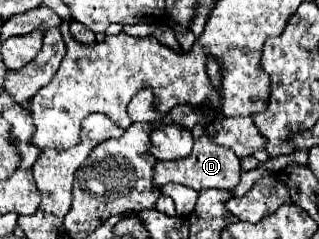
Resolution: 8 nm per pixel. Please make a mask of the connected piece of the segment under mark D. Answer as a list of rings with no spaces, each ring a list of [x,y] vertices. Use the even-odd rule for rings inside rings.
[[[201,134],[195,140],[195,146],[191,150],[191,154],[187,158],[181,160],[173,160],[173,162],[157,162],[153,168],[153,184],[157,188],[163,188],[169,182],[177,182],[183,186],[193,188],[195,192],[201,190],[209,190],[209,188],[219,188],[219,190],[233,190],[239,184],[243,170],[239,166],[239,158],[233,154],[233,150],[217,146],[209,134]]]

